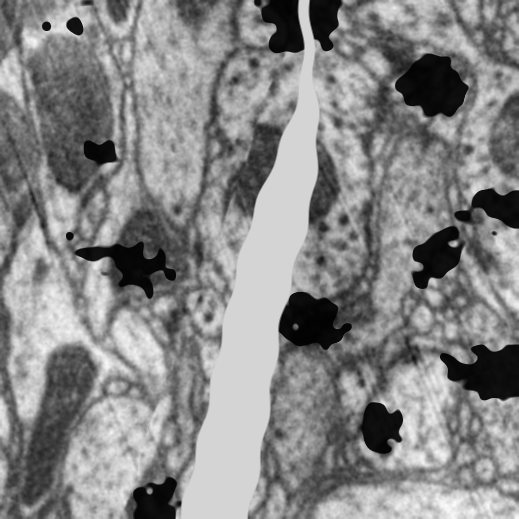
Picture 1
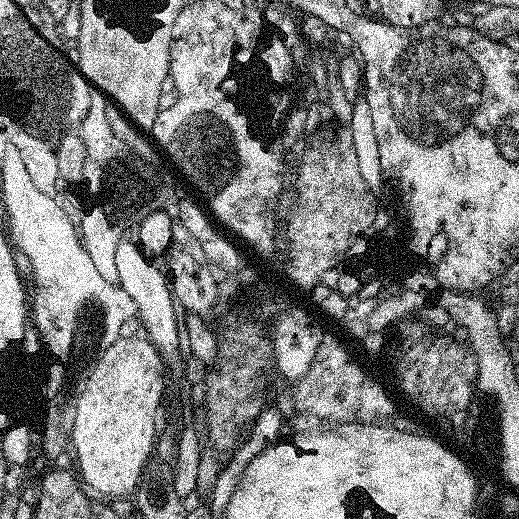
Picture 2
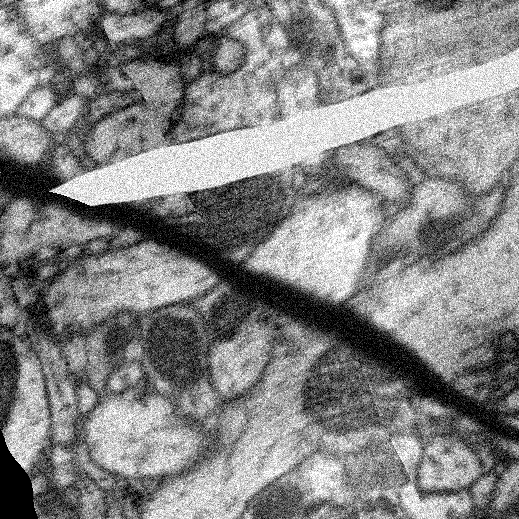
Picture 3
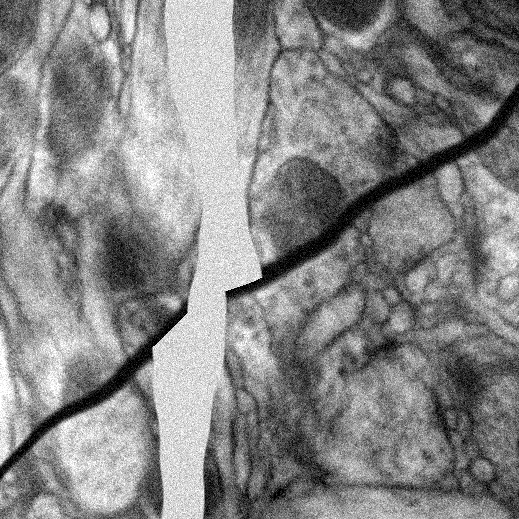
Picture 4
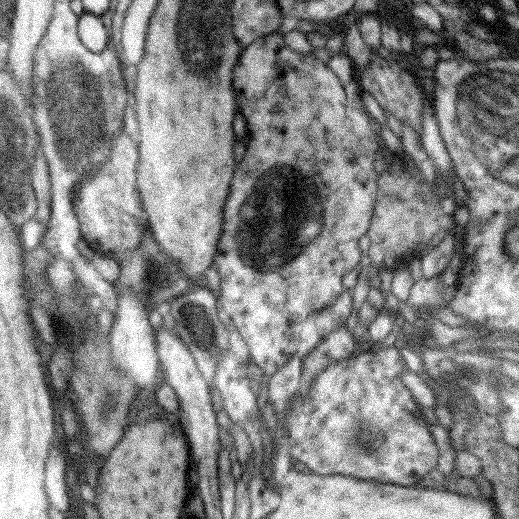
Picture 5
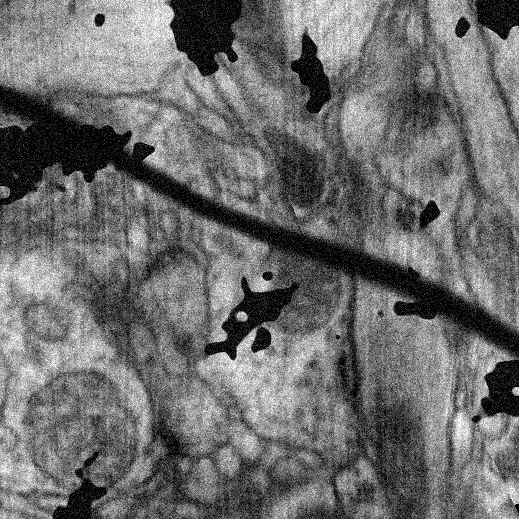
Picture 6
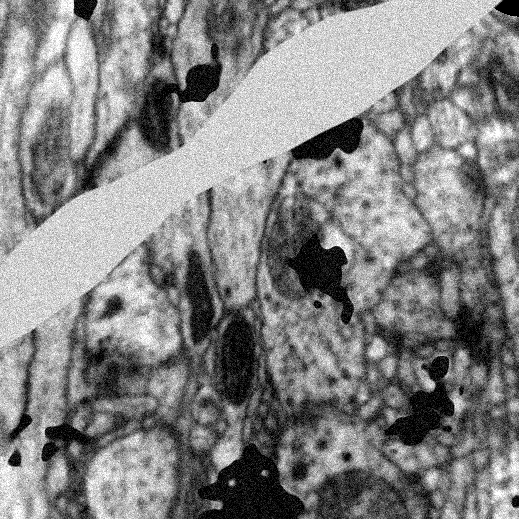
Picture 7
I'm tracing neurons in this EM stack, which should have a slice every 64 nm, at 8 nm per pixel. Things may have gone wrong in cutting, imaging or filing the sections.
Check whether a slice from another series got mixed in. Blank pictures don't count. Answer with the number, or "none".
3

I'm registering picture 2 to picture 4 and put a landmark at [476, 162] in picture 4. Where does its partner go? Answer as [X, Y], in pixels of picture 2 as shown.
[391, 128]

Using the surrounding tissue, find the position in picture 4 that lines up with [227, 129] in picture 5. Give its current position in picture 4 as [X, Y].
[260, 114]

